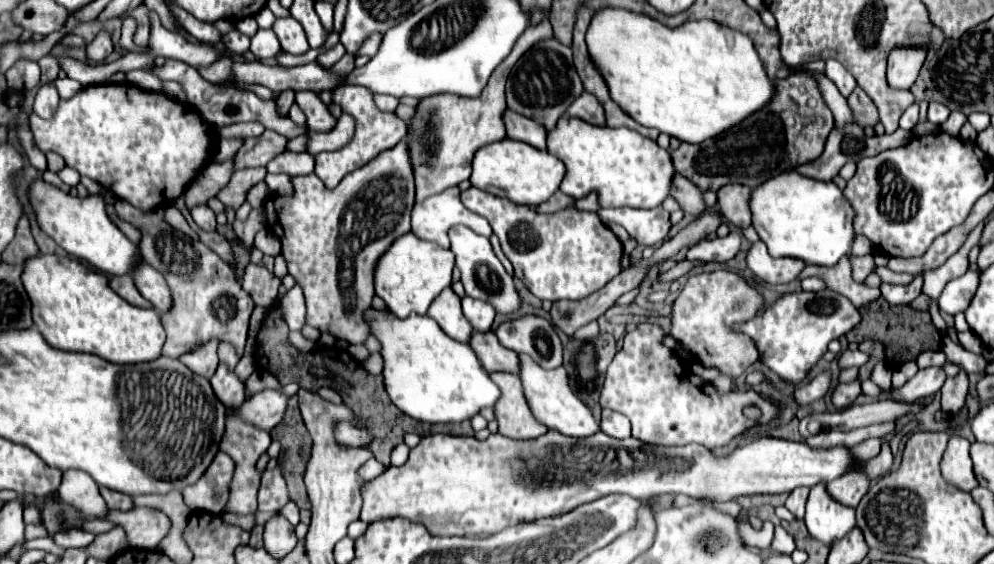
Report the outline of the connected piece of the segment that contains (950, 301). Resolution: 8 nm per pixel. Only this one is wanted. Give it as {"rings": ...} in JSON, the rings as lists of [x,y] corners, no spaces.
{"rings":[[[966,271],[962,277],[952,279],[950,283],[946,283],[942,295],[938,297],[940,311],[950,315],[966,311],[976,295],[976,287],[978,287],[978,271]]]}

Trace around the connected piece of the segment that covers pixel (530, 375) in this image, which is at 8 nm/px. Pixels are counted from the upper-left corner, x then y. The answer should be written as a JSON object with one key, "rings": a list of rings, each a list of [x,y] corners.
{"rings":[[[520,355],[520,379],[524,385],[524,395],[526,401],[534,413],[534,417],[544,423],[548,429],[554,429],[562,435],[570,435],[570,437],[588,437],[600,431],[600,425],[596,423],[592,411],[574,395],[574,391],[568,385],[568,375],[566,371],[560,369],[540,369],[540,365],[536,365],[530,357]]]}

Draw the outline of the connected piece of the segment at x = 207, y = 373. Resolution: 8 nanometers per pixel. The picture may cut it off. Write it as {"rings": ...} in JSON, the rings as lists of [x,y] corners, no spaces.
{"rings":[[[210,339],[208,343],[204,343],[202,347],[194,349],[194,351],[188,351],[180,357],[180,361],[192,369],[194,373],[200,373],[202,377],[212,377],[216,367],[218,367],[218,345],[220,341],[216,339]]]}

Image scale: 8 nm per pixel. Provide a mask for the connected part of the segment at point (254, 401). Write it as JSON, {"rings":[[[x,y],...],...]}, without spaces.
{"rings":[[[266,389],[244,401],[240,413],[244,413],[244,417],[248,417],[248,421],[258,425],[260,429],[272,431],[276,425],[282,423],[288,407],[288,399],[290,395],[286,395],[284,391]]]}

